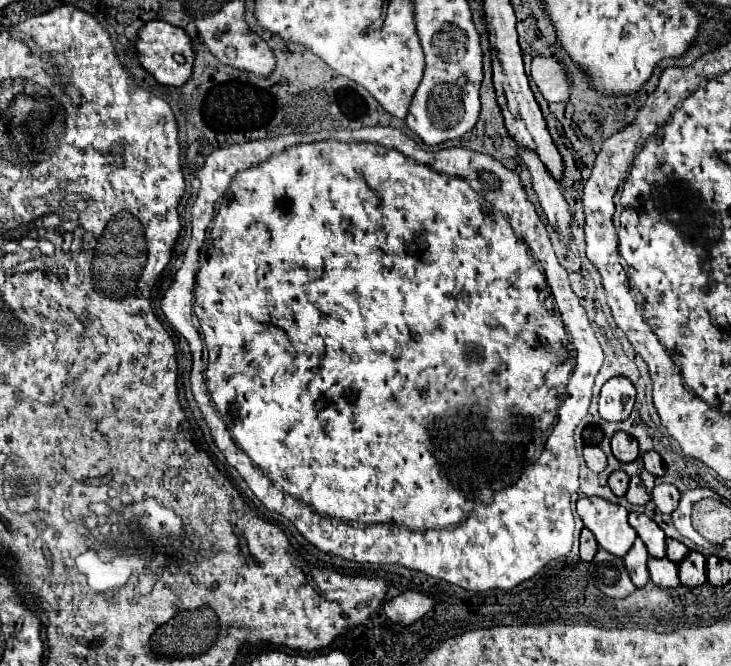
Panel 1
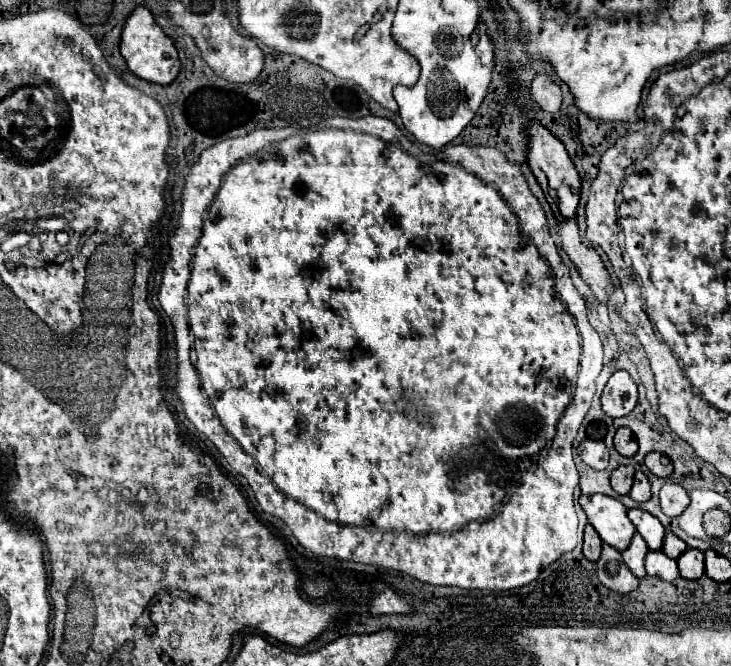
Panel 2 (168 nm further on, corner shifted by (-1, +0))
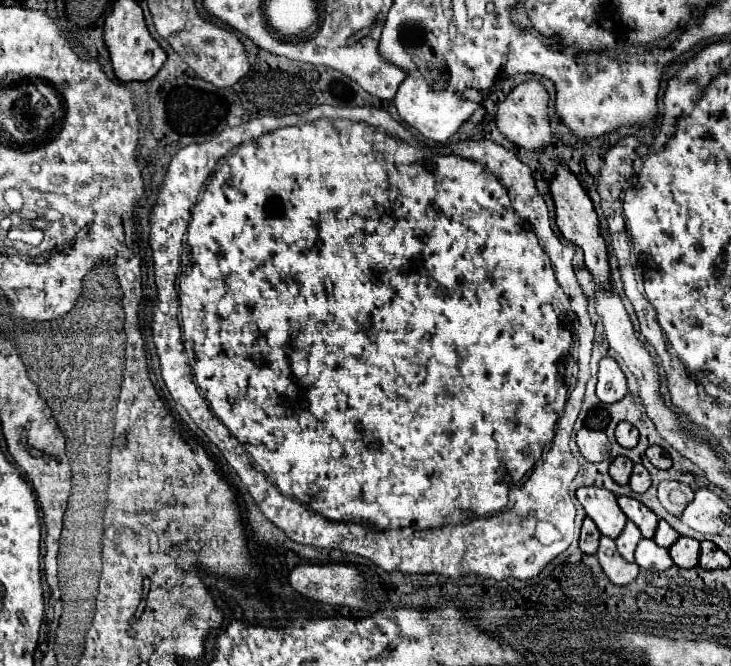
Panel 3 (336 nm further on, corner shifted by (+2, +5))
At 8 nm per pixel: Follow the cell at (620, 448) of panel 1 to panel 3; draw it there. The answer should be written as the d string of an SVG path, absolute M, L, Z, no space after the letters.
M622 421L618 427L616 427L616 441L622 445L622 447L636 447L638 443L638 429L628 423L628 421Z

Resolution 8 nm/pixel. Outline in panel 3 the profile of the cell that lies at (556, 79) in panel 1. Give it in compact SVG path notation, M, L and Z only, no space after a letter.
M540 81L520 83L500 105L496 111L496 127L498 131L518 147L528 151L538 151L550 145L550 121L548 121L548 93Z

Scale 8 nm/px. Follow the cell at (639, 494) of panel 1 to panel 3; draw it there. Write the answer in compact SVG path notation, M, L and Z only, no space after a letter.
M634 465L634 471L632 471L632 477L630 477L630 483L628 485L636 493L648 491L648 487L650 487L650 473L646 471L644 465Z

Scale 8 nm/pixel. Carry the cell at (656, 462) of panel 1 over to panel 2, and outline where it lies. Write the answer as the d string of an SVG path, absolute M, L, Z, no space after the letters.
M651 452L651 454L647 454L647 456L645 456L645 466L647 466L655 476L663 476L663 478L667 478L667 476L673 472L671 460L669 460L665 454L661 454L661 452Z

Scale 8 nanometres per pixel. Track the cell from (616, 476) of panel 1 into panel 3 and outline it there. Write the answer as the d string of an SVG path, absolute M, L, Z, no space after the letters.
M616 457L610 463L610 477L620 485L628 485L628 479L630 479L630 473L632 473L632 465L634 463L628 457Z

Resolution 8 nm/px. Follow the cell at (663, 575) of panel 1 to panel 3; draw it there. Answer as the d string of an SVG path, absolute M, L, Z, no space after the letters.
M640 539L634 555L636 555L636 563L648 571L664 571L672 567L668 549L658 547L652 539Z

